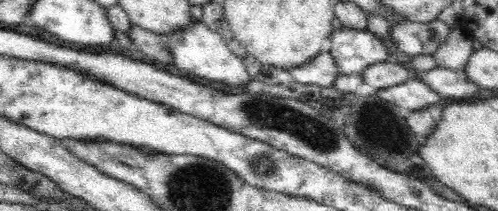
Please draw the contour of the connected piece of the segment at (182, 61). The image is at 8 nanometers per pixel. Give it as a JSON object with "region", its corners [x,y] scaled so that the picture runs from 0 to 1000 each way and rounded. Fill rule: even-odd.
{"region":[[[390,90],[386,118],[369,128],[365,147],[353,147],[341,175],[341,251],[349,270],[349,308],[365,336],[378,336],[394,365],[410,365],[422,384],[442,384],[462,412],[486,412],[506,384],[506,355],[494,336],[494,308],[486,280],[478,280],[466,232],[458,223],[458,175],[430,156],[414,109]]]}

